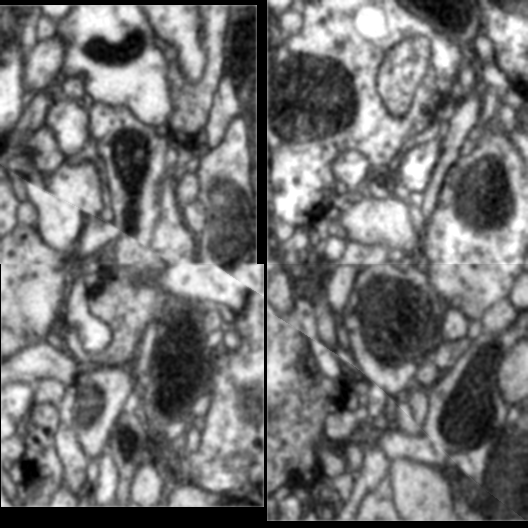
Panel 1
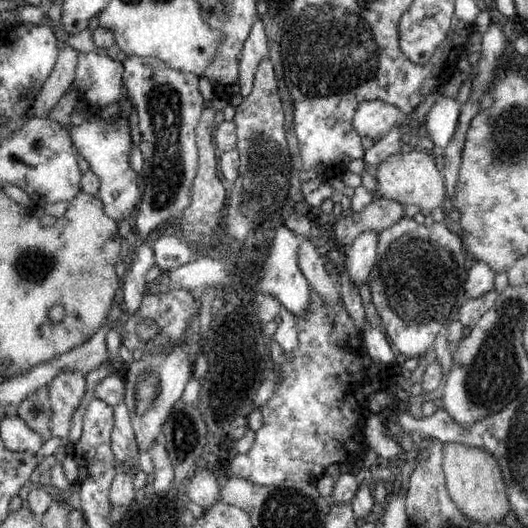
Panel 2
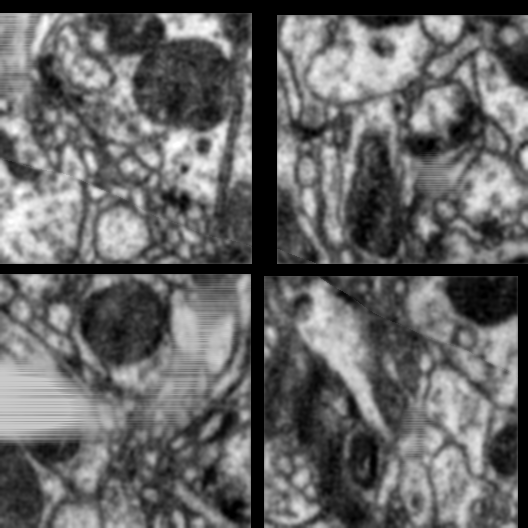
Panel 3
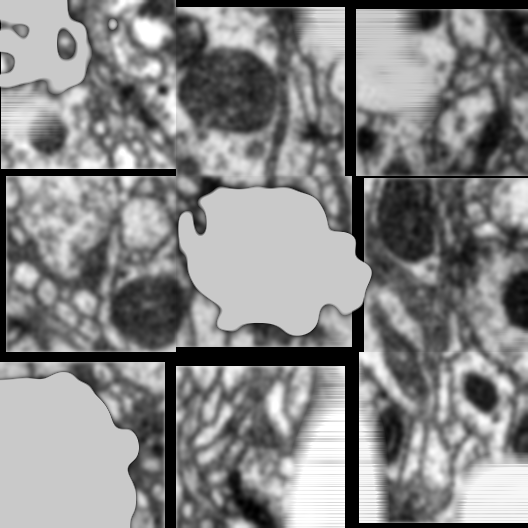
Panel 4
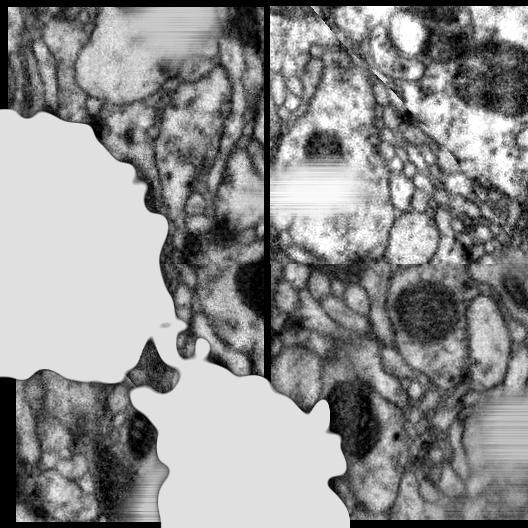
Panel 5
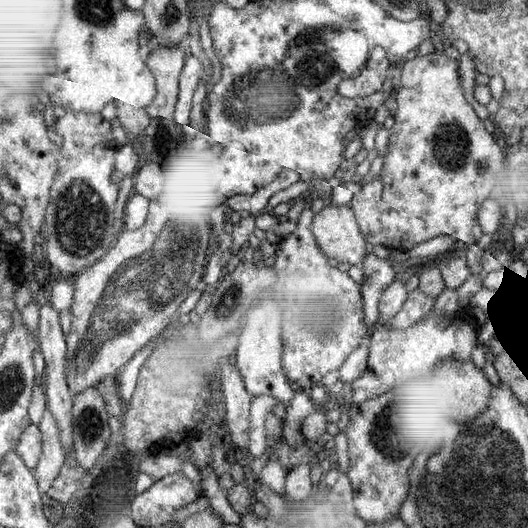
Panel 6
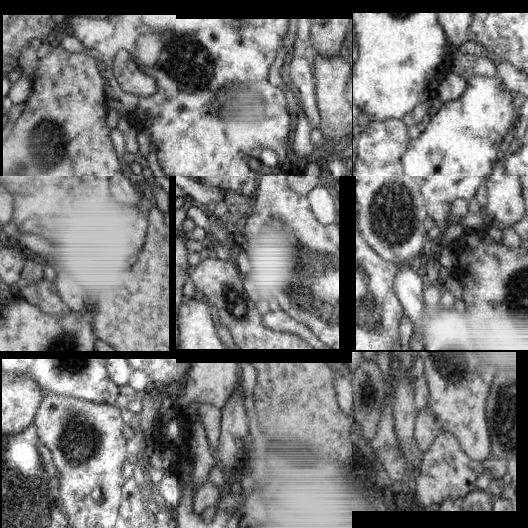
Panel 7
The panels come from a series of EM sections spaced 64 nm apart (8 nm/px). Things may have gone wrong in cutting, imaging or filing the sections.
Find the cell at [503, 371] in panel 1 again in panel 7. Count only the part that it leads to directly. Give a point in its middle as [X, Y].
[9, 402]

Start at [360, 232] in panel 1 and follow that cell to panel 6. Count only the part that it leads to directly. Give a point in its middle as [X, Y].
[337, 235]

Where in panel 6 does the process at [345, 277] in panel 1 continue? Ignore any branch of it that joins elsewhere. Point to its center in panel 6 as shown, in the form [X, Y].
[257, 357]

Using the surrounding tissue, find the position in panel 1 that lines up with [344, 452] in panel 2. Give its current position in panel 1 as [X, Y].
[293, 472]

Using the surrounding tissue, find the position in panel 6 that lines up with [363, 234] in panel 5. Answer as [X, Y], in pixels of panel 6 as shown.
[385, 222]

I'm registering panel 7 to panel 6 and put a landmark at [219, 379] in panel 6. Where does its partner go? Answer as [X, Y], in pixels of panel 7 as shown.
[250, 385]

